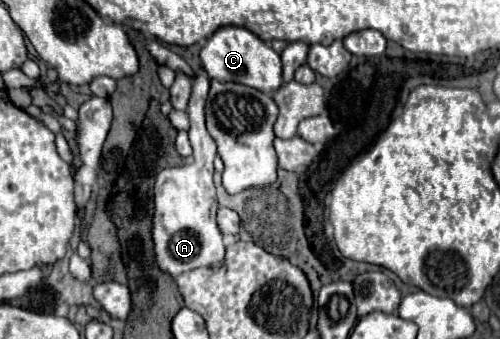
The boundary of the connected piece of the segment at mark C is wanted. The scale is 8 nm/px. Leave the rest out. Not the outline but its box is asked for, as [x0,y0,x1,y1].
[201,26,281,94]

